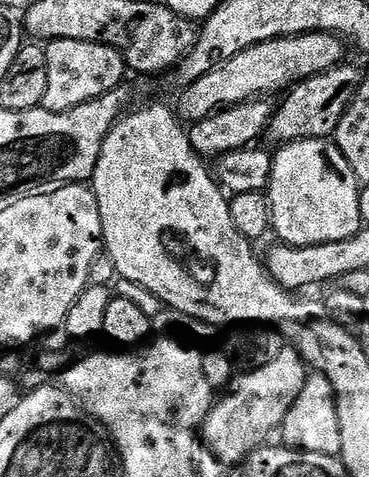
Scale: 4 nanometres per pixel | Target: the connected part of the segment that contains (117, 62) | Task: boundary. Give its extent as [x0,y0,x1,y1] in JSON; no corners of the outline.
[42,40,125,112]

